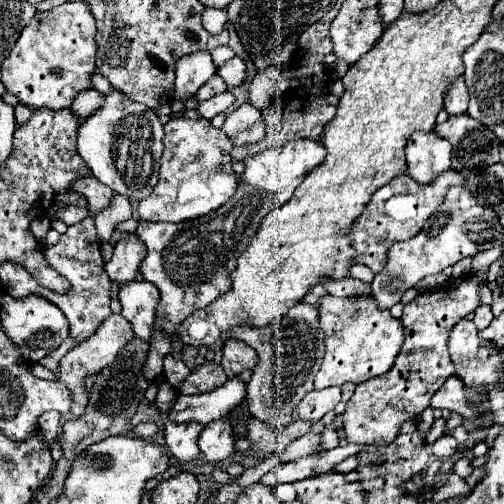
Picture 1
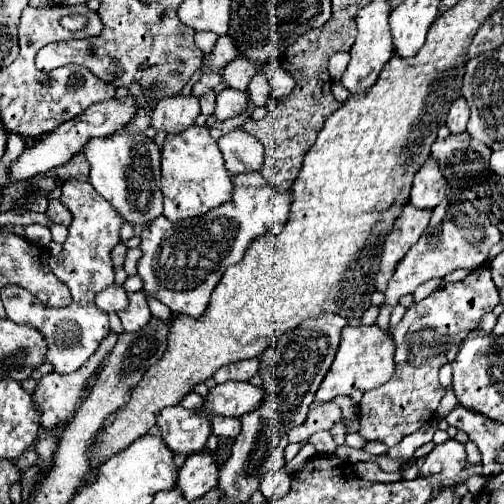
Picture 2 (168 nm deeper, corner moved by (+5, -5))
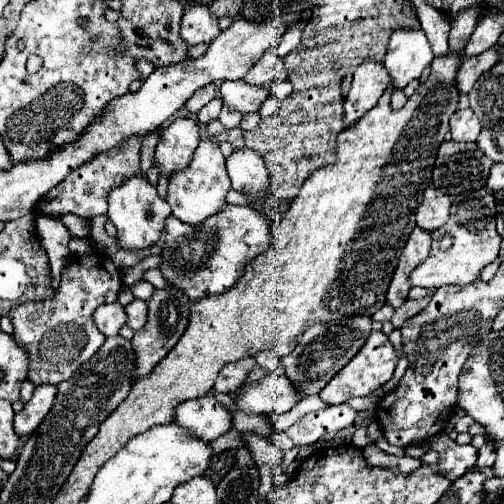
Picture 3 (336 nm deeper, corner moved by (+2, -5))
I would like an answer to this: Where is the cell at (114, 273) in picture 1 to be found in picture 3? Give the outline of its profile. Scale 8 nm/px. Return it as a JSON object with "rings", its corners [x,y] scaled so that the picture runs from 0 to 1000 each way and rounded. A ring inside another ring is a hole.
{"rings":[[[236,599],[208,603],[196,607],[196,615],[188,615],[188,647],[208,667],[232,667],[248,639],[252,639],[252,623]]]}

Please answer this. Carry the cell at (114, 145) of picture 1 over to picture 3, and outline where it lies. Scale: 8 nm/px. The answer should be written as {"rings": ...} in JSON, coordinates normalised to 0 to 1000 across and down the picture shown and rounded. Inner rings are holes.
{"rings":[[[272,345],[260,357],[252,357],[240,373],[220,377],[212,429],[232,452],[232,484],[236,484],[236,492],[256,496],[256,500],[276,500],[276,496],[300,492],[315,476],[327,440],[339,429],[339,413],[312,385],[312,377],[296,365],[296,357],[288,357],[280,345]]]}

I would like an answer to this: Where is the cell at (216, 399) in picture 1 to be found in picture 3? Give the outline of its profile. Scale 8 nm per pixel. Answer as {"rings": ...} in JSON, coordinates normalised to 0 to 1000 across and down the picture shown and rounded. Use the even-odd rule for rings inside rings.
{"rings":[[[534,738],[514,758],[502,758],[474,774],[466,790],[470,806],[494,821],[558,821],[573,817],[601,786],[585,774],[569,746]]]}

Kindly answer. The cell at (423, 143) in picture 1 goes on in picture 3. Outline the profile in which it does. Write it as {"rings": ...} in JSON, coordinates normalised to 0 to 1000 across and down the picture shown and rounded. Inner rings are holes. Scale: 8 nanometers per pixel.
{"rings":[[[851,369],[843,377],[839,405],[827,417],[827,448],[863,460],[891,437],[891,413],[895,413],[895,393],[879,377],[863,377]]]}

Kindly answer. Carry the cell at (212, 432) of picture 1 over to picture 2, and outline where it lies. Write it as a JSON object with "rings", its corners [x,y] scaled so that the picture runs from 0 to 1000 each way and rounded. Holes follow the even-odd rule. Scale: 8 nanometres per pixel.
{"rings":[[[417,893],[385,897],[369,909],[353,937],[353,968],[373,996],[405,984],[417,968],[433,960],[433,925]]]}

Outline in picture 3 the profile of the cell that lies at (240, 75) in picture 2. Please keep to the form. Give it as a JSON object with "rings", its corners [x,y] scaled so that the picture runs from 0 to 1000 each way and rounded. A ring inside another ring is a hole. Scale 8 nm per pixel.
{"rings":[[[530,99],[486,151],[486,163],[506,171],[530,171],[550,159],[569,159],[569,139],[562,135],[562,115],[542,99]]]}

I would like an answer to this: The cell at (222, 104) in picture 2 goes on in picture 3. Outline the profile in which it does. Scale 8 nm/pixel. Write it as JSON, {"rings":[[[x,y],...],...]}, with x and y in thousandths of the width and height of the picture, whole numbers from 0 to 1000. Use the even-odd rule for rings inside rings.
{"rings":[[[450,159],[438,167],[438,194],[442,202],[478,226],[510,222],[522,198],[530,194],[534,179],[522,171],[498,171],[482,159]]]}

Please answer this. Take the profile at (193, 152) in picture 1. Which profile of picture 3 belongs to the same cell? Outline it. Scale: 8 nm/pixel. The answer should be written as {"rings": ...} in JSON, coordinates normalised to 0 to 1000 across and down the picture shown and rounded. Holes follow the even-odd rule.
{"rings":[[[399,278],[379,317],[379,329],[343,345],[343,353],[335,357],[331,401],[347,433],[371,444],[395,444],[438,417],[438,409],[446,405],[446,385],[454,377],[458,377],[458,361],[454,361],[454,349],[446,337],[446,313],[435,290],[423,278]]]}

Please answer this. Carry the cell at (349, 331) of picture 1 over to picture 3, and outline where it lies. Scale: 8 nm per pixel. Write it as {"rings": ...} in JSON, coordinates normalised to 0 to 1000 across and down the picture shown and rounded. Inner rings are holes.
{"rings":[[[740,659],[724,687],[712,694],[712,702],[681,730],[673,734],[673,742],[665,742],[665,750],[657,750],[657,758],[649,758],[649,766],[633,778],[633,790],[645,802],[681,802],[700,786],[732,786],[736,778],[744,778],[748,770],[756,770],[768,754],[776,754],[780,738],[788,726],[788,702],[780,694],[780,683],[772,679],[772,671],[760,659]]]}

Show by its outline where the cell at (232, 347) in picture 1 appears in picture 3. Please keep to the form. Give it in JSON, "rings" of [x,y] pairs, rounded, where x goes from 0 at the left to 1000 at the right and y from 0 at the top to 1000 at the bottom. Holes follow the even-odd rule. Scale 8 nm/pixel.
{"rings":[[[482,710],[458,722],[446,722],[431,746],[431,758],[423,766],[427,778],[442,778],[442,782],[462,782],[470,778],[470,770],[482,762],[490,738],[506,726],[502,710]]]}

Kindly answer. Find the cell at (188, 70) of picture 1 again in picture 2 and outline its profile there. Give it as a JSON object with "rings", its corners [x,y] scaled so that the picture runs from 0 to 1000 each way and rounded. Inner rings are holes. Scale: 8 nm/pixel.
{"rings":[[[385,187],[337,190],[310,202],[302,250],[310,258],[325,258],[329,266],[357,262],[369,250],[381,250],[393,226],[397,226],[397,206]]]}

